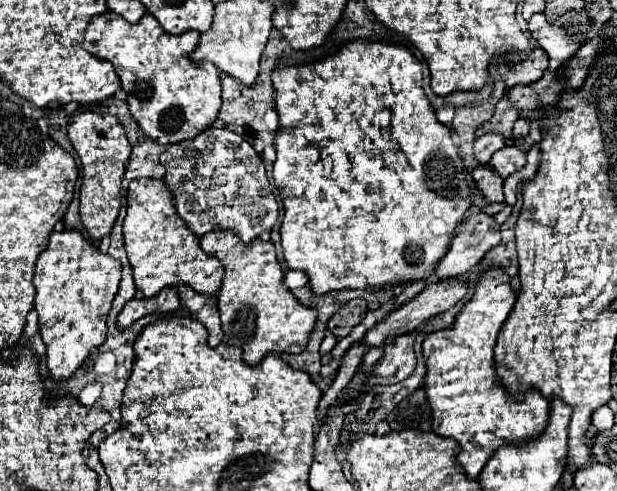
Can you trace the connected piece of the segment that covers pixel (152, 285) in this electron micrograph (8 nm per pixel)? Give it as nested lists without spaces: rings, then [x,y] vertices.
[[[137,178],[129,184],[127,216],[123,222],[123,236],[137,288],[151,298],[161,288],[173,284],[187,284],[201,294],[217,294],[223,282],[223,264],[219,258],[201,250],[199,238],[179,218],[173,204],[173,194],[163,178]]]

